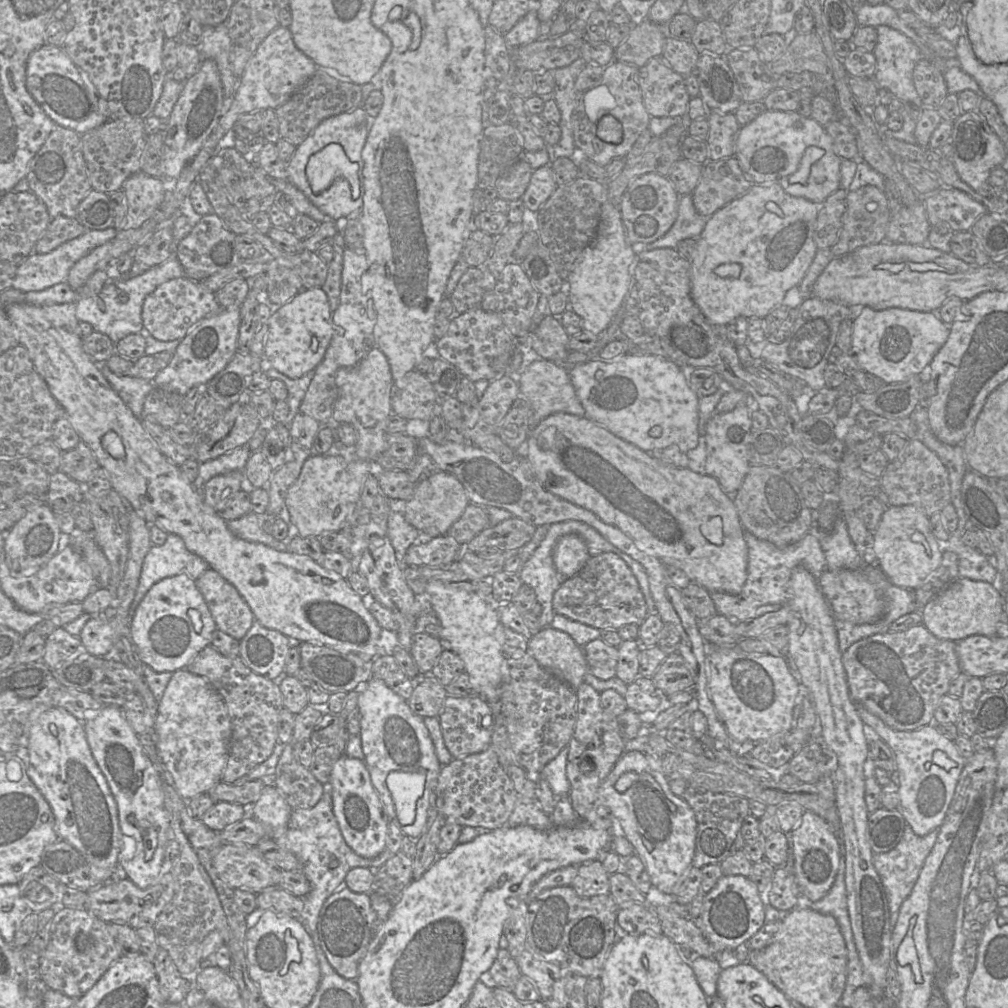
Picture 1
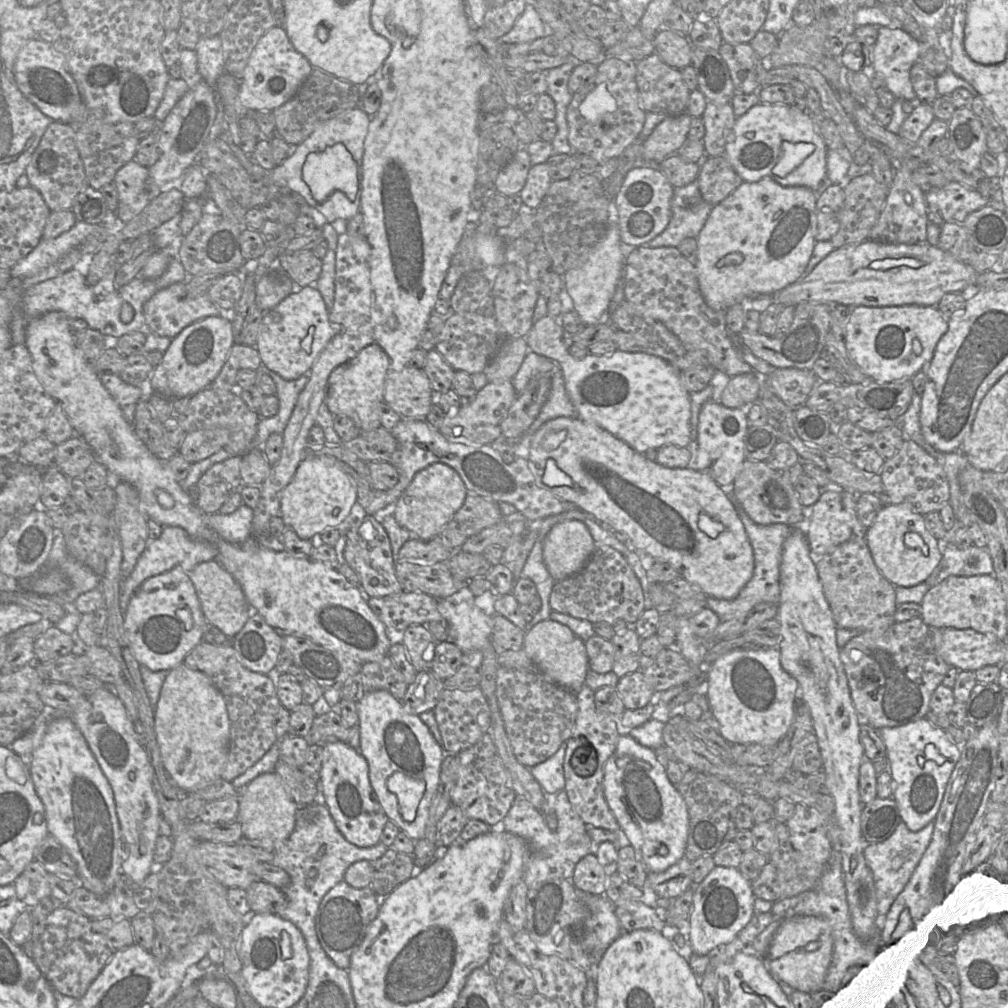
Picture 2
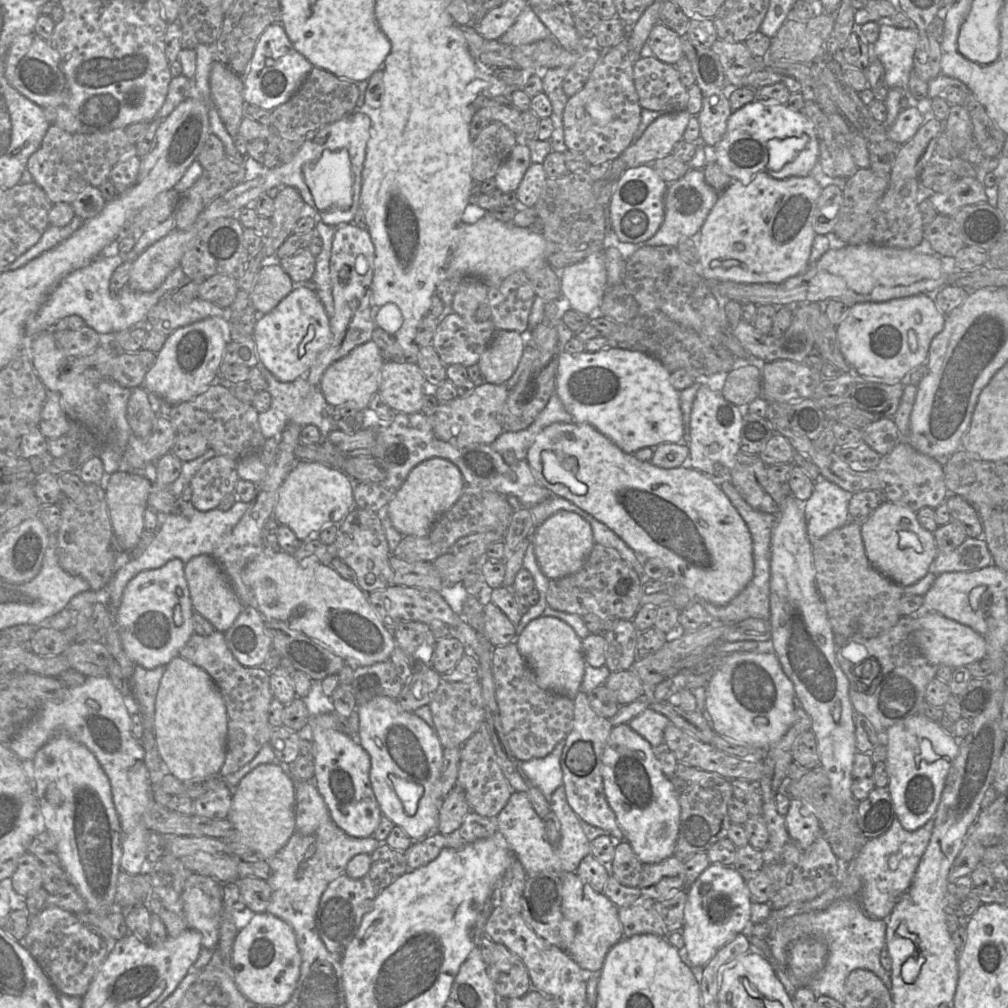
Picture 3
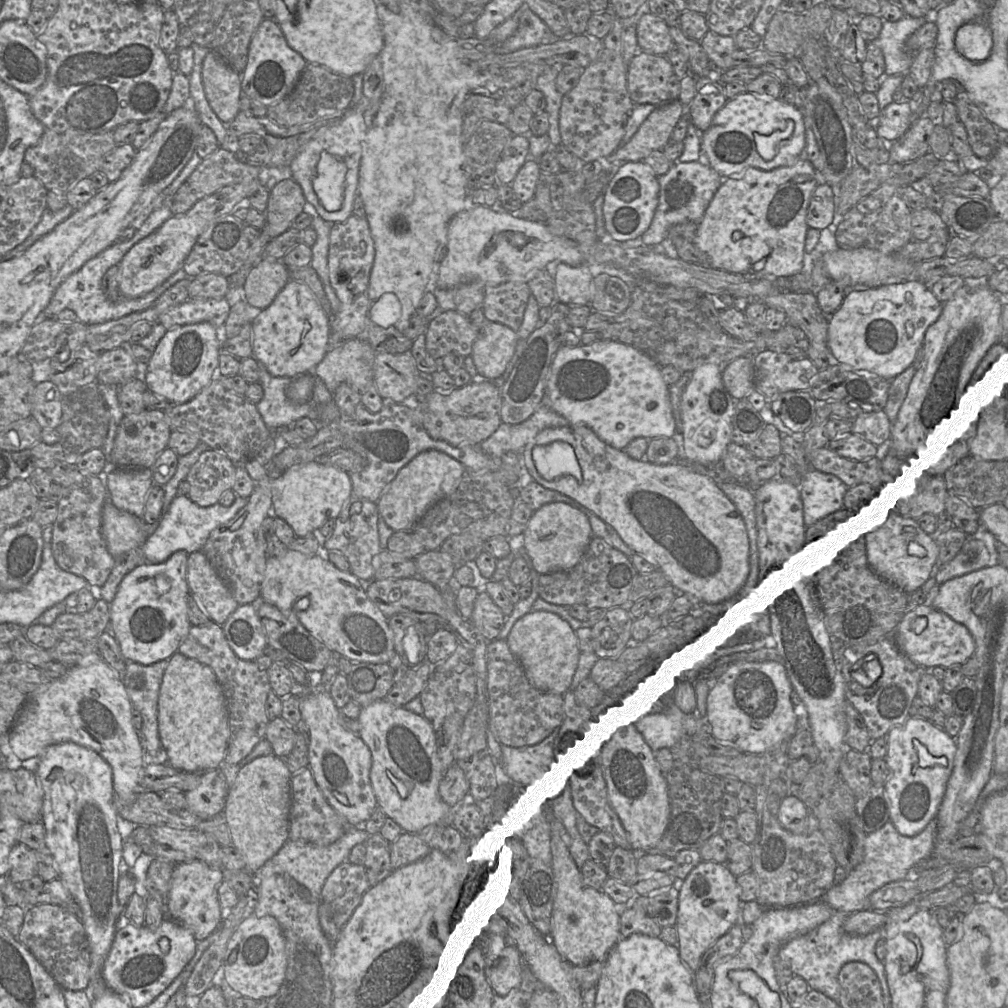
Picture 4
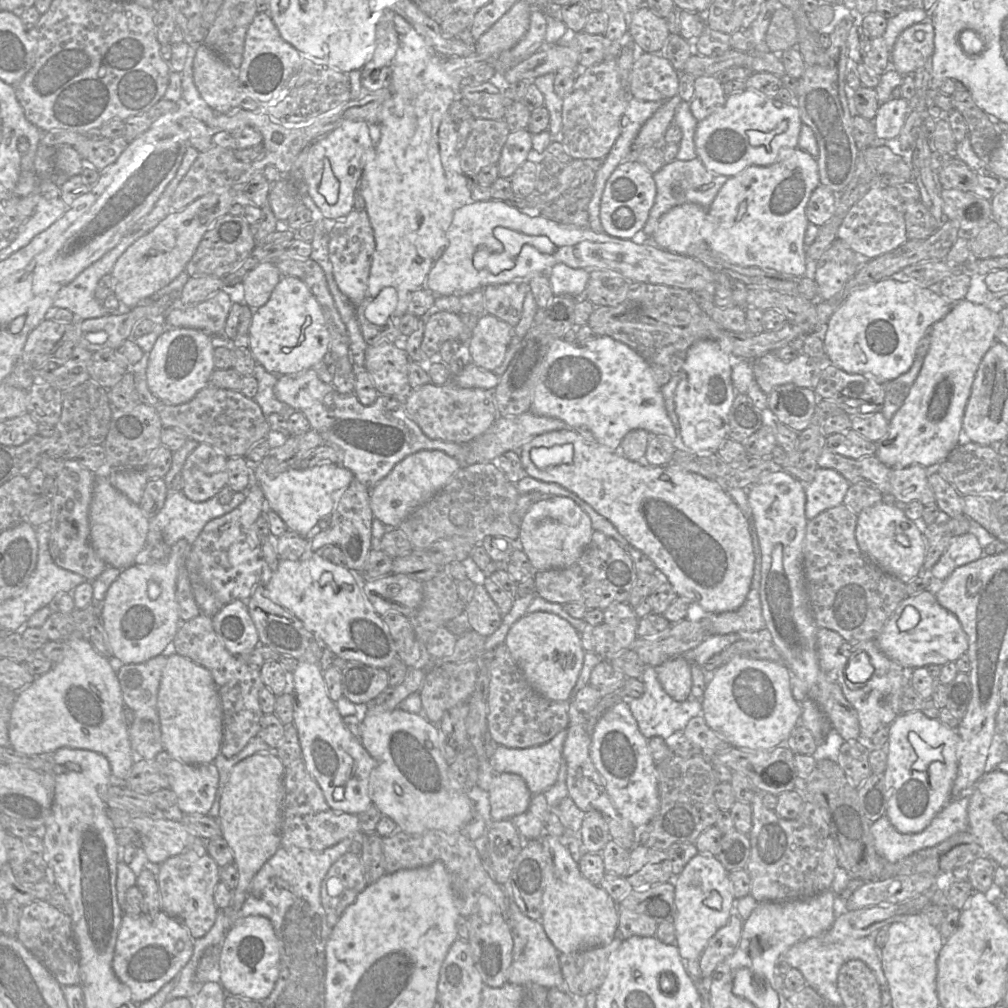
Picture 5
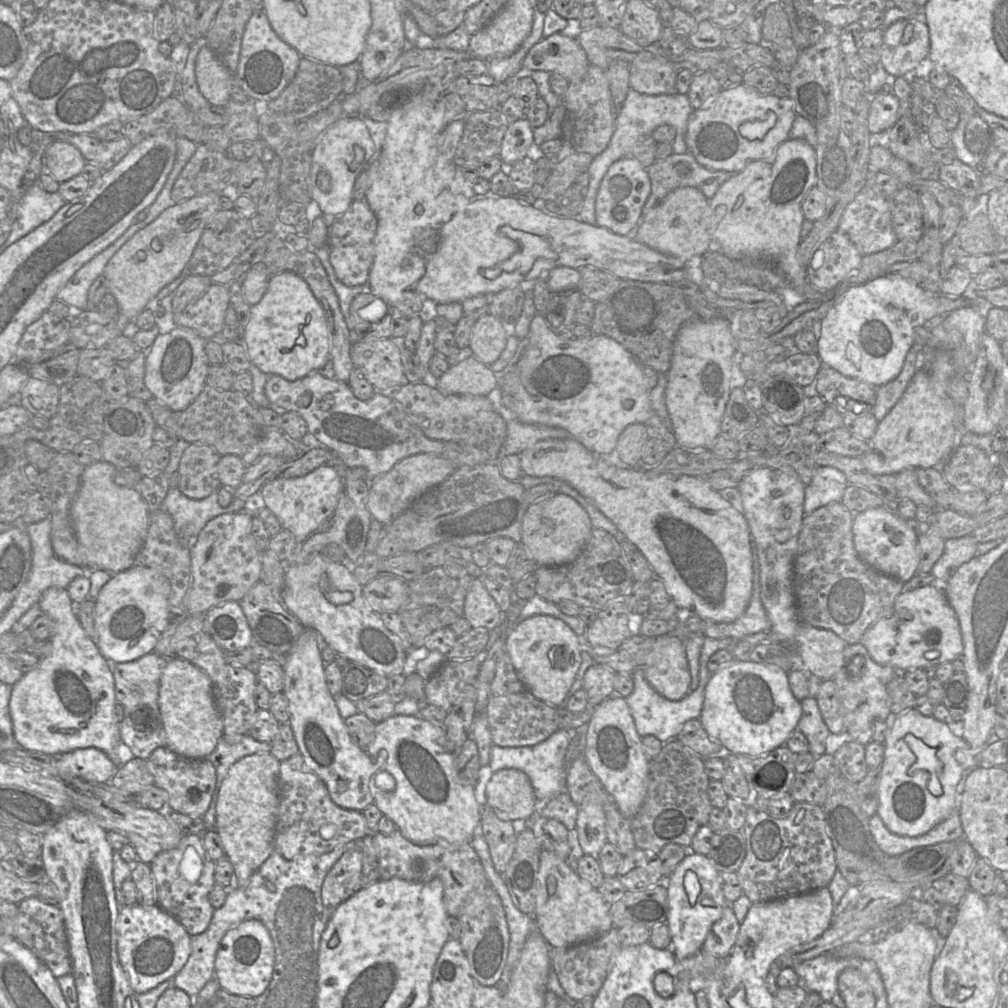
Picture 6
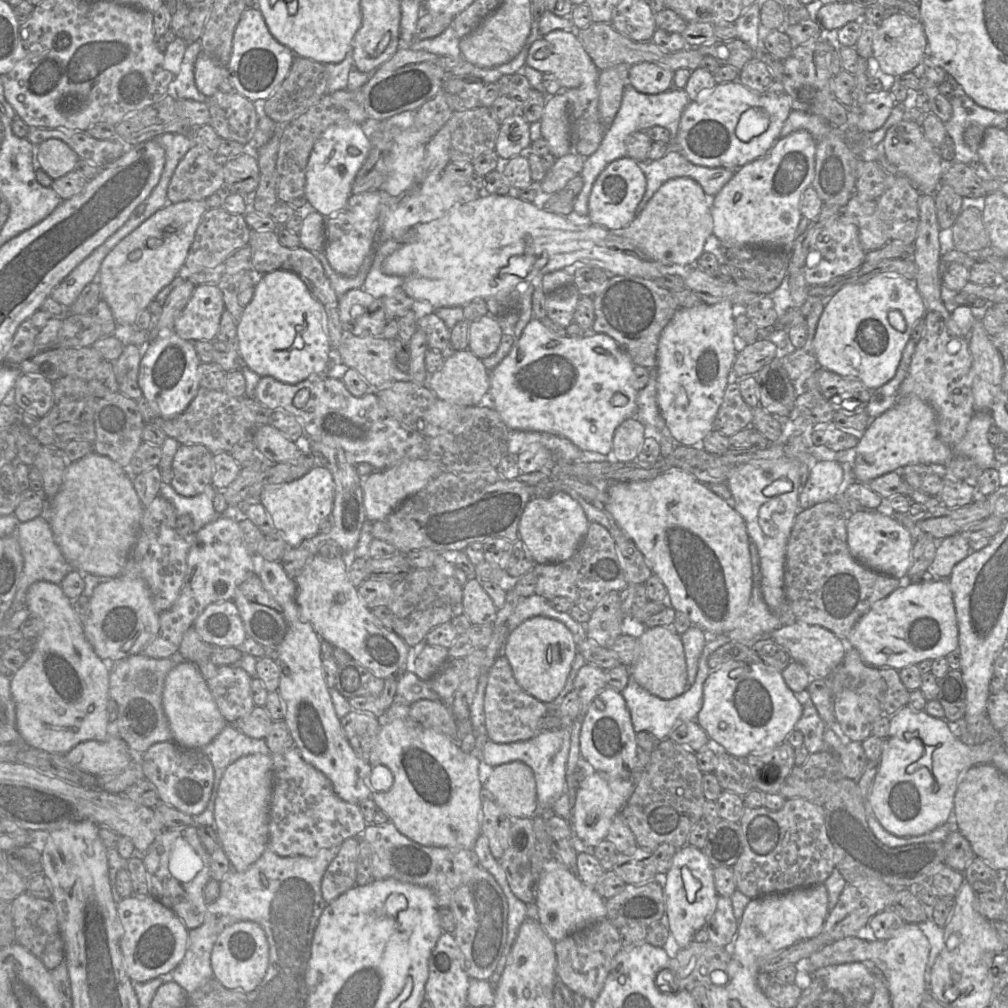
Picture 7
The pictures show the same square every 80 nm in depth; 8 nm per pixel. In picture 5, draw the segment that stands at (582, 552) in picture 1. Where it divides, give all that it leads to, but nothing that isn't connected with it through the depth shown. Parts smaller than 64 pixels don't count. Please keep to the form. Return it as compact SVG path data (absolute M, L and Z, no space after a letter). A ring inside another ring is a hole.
M553 496L536 502L526 513L517 546L527 555L534 571L565 569L578 561L592 533L591 520L579 505L570 498Z

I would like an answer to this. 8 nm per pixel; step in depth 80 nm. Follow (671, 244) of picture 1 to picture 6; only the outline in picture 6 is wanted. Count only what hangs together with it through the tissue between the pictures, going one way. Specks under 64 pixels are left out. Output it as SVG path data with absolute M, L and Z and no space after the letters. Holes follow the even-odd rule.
M689 152L686 154L672 153L663 160L656 160L650 167L647 168L647 172L651 181L651 192L642 208L638 225L644 221L646 215L671 191L680 187L694 187L699 189L703 195L710 200L713 198L719 187L733 174L735 174L725 171L710 170L700 165L694 156Z

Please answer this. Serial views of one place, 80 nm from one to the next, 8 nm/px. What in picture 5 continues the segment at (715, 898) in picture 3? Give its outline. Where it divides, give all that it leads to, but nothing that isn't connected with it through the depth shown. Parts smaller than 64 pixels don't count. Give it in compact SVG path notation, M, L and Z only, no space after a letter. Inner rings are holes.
M697 854L677 875L672 883L675 889L675 915L673 925L675 927L676 943L680 957L686 964L687 973L697 990L700 998L709 996L710 989L703 987L703 977L699 967L699 957L706 948L711 937L728 922L734 911L732 885L722 864L713 855ZM712 892L717 892L721 897L721 908L711 908L705 905L704 901Z

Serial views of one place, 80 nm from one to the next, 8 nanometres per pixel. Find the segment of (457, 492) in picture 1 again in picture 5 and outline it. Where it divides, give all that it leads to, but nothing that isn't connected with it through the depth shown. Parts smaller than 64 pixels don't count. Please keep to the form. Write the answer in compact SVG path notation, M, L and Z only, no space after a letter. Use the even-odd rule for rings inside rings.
M421 450L406 457L371 489L370 507L374 518L387 528L398 528L416 508L437 494L462 467L460 461L438 450Z

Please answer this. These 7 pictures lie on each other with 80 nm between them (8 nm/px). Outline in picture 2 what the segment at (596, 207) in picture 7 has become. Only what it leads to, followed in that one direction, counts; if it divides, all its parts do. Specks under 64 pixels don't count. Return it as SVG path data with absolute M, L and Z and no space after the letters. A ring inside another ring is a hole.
M634 167L627 173L614 199L623 243L638 247L651 241L666 229L671 218L674 189L675 187L657 168Z

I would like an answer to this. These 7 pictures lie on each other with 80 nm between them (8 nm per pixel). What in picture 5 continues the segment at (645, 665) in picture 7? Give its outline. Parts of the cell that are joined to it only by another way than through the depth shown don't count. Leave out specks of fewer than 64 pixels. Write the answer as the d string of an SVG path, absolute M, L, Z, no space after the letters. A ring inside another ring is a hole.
M683 656L670 658L655 669L662 688L673 700L683 702L690 697L691 668Z

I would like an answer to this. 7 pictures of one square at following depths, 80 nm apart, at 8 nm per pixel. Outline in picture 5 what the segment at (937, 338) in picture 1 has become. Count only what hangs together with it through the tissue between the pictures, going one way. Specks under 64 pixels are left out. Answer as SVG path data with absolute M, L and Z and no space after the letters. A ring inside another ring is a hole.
M885 278L852 290L822 328L822 340L828 363L851 374L863 374L887 383L907 372L915 359L921 338L959 301L943 297L937 291L914 281Z

